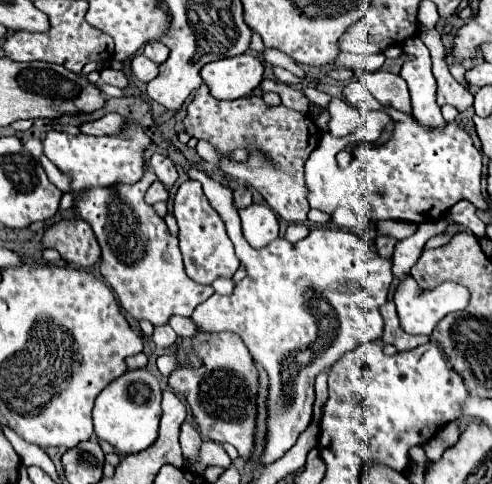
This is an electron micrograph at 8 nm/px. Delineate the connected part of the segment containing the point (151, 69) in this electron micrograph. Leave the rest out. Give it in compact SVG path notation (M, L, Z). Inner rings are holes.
M135 54L133 60L131 60L131 72L137 80L141 82L151 82L157 74L159 74L159 68L155 62L151 62L149 58L145 58L143 54Z

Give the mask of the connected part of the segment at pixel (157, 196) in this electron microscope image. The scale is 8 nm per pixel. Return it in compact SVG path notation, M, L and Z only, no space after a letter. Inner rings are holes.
M153 182L145 194L145 202L155 204L159 200L167 200L167 188L161 182Z

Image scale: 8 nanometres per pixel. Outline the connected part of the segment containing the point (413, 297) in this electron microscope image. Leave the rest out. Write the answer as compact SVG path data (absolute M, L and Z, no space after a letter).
M407 274L397 290L395 290L395 306L397 306L397 316L399 316L399 322L401 322L401 328L407 332L407 334L431 334L433 328L437 326L437 322L451 314L451 312L459 312L467 306L469 302L469 290L457 282L443 282L439 288L433 288L433 290L421 290L415 282L415 278L411 274Z

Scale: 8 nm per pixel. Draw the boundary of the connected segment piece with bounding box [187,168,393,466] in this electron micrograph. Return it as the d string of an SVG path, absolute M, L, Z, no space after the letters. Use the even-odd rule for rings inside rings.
M189 168L187 176L193 180L199 180L203 184L205 196L209 198L211 206L219 212L219 216L225 222L227 234L235 246L235 254L241 260L241 264L247 268L247 276L235 286L231 296L219 296L213 294L203 304L199 304L193 312L193 322L199 330L205 332L235 332L245 346L249 348L253 360L261 364L269 376L269 394L267 394L267 436L265 436L265 450L257 458L259 466L267 466L275 460L279 460L297 440L297 436L309 426L311 422L311 406L315 400L313 380L317 374L327 370L335 360L341 358L347 350L363 344L373 342L381 336L383 320L379 314L379 306L387 300L387 290L393 280L391 274L391 260L379 256L373 252L357 234L351 234L347 230L331 230L323 226L315 226L309 230L307 238L299 240L295 246L287 244L285 238L277 238L265 248L251 248L249 242L241 234L239 214L231 206L231 188L211 180L205 172ZM317 296L317 300L325 300L331 304L333 310L327 310L321 306L311 308L311 298Z

